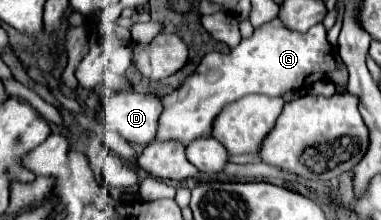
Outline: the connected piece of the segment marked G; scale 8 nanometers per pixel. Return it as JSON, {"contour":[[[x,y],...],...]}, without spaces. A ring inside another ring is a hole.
{"contour":[[[274,18],[272,22],[256,28],[250,38],[242,38],[230,54],[206,54],[196,72],[190,74],[180,88],[162,98],[164,112],[160,116],[156,140],[180,140],[188,144],[196,138],[210,136],[210,128],[218,112],[222,112],[226,104],[232,104],[248,94],[284,96],[286,92],[308,88],[318,80],[330,80],[336,86],[346,88],[346,76],[346,64],[338,64],[334,58],[322,24],[316,24],[302,34],[286,28],[278,18]],[[208,70],[220,70],[220,78],[216,82],[208,82]]]}

